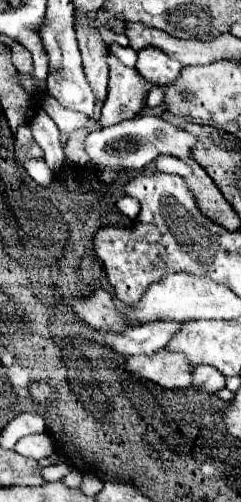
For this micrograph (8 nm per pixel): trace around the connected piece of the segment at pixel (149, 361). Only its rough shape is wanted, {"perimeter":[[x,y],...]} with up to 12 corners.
{"perimeter":[[184,353],[128,357],[132,375],[166,389],[194,385]]}

